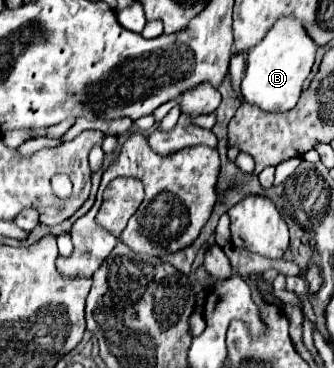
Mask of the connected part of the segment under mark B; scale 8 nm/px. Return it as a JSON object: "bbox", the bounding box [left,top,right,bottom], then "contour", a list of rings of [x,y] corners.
{"bbox":[240,17,318,111],"contour":[[[280,17],[272,25],[264,41],[248,51],[246,73],[240,85],[242,99],[252,105],[258,105],[264,111],[292,109],[300,97],[302,83],[306,81],[314,65],[316,49],[318,45],[310,39],[310,35],[296,17]]]}

